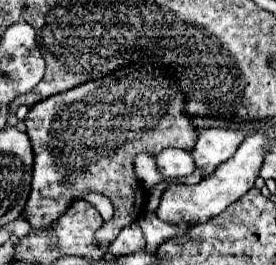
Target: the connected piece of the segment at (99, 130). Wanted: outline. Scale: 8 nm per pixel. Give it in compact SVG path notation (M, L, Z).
M133 67L121 69L121 73L107 73L107 77L97 77L93 81L85 81L85 85L77 85L67 89L65 93L57 93L55 97L47 97L31 107L27 119L27 135L33 143L35 151L35 169L31 193L27 199L27 207L23 215L31 221L33 229L47 227L55 217L65 213L71 201L83 197L89 191L97 191L111 199L115 215L111 221L103 223L97 231L97 241L113 241L123 227L127 227L135 217L143 213L145 189L135 173L135 157L139 153L157 155L165 147L179 147L185 151L193 151L197 143L197 127L193 119L185 115L185 95L177 87L177 75L169 69L151 69L151 71L135 71Z

